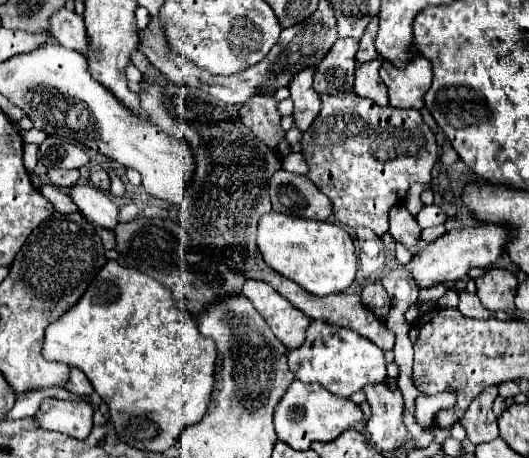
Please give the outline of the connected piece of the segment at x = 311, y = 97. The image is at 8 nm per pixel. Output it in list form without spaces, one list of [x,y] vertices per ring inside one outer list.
[[[307,67],[295,75],[295,79],[289,85],[291,99],[295,103],[293,107],[293,127],[299,131],[307,131],[307,127],[313,123],[321,109],[321,97],[313,91],[313,67]]]

